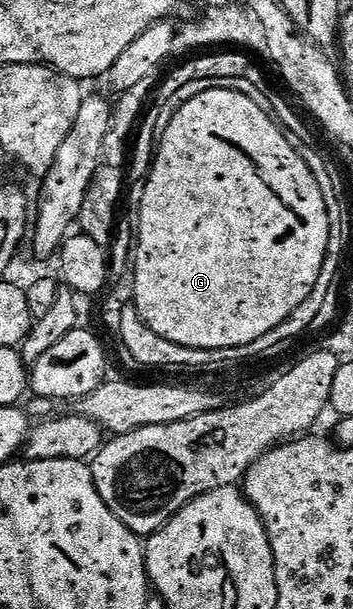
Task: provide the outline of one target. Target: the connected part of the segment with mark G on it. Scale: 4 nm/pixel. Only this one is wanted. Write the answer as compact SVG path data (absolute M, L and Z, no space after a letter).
M207 90L191 98L171 119L166 133L159 138L159 145L149 182L141 193L141 214L137 217L137 262L133 265L132 300L139 315L151 331L171 339L171 343L192 349L230 349L243 343L255 343L259 335L267 335L267 331L279 327L279 323L283 323L283 319L287 319L291 311L307 299L311 287L315 287L315 279L319 279L329 238L327 203L323 203L319 183L311 167L287 143L280 126L273 123L247 95L235 90Z

